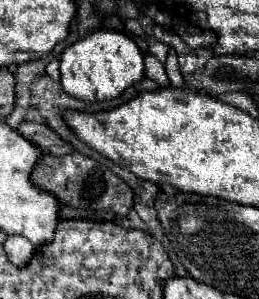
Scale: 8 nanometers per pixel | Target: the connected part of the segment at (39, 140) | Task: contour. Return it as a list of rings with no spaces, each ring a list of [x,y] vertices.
[[[23,122],[19,132],[31,140],[33,144],[37,144],[39,148],[43,148],[45,152],[51,152],[53,156],[65,156],[69,152],[73,152],[73,146],[65,144],[47,124],[41,122]]]

